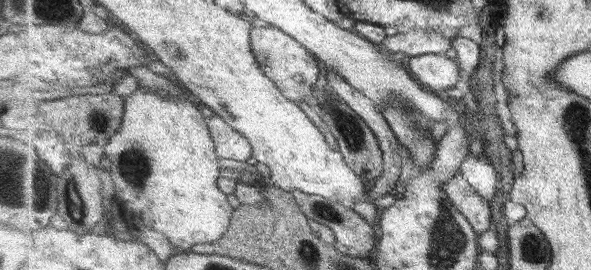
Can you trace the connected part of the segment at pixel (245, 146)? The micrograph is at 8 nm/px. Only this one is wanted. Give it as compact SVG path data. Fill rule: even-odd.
M216 114L210 117L207 123L215 139L216 152L219 158L253 162L253 146L243 134L240 134Z

